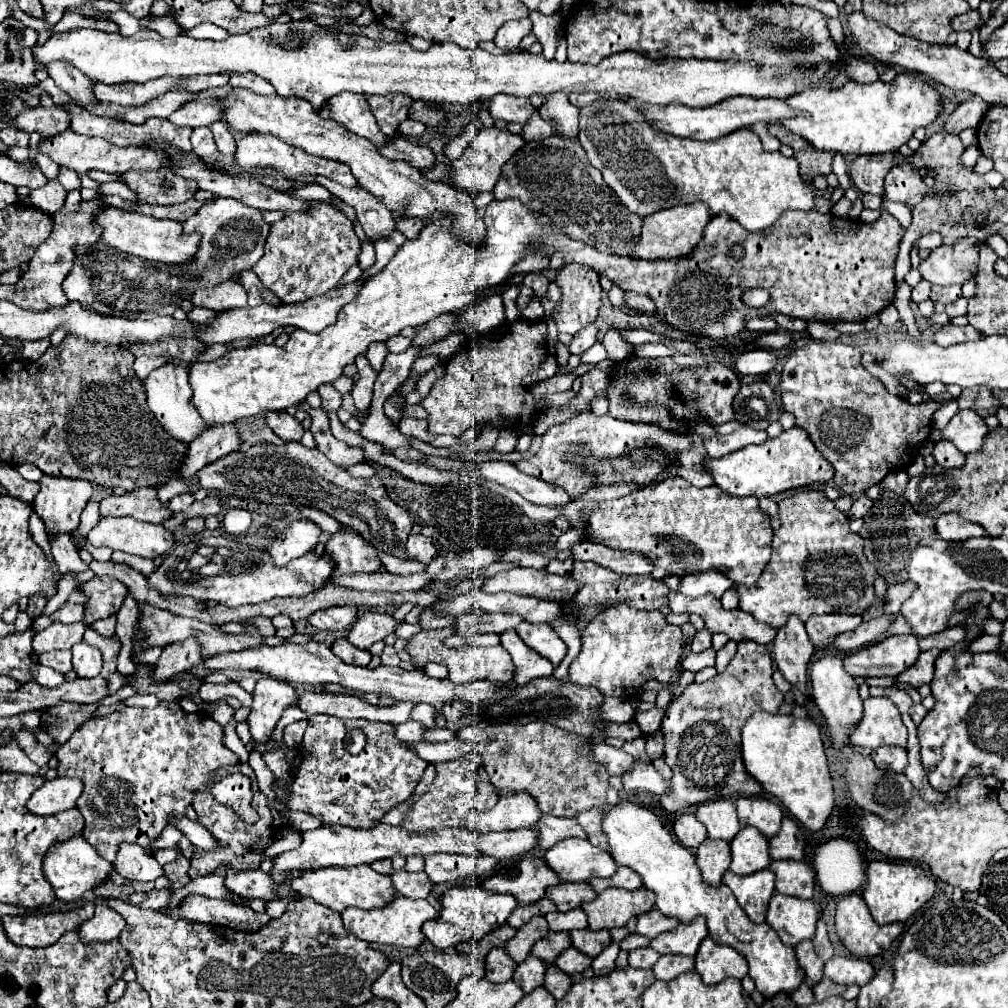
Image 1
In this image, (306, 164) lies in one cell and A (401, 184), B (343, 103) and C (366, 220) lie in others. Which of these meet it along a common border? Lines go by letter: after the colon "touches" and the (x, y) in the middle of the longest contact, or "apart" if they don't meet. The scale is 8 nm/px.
A: touches (307, 152)
B: apart
C: touches (327, 177)

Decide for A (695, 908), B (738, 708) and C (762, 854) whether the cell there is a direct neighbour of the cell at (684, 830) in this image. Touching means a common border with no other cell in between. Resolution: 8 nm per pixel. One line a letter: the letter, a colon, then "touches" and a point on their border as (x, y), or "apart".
A: touches (681, 842)
B: touches (685, 810)
C: apart

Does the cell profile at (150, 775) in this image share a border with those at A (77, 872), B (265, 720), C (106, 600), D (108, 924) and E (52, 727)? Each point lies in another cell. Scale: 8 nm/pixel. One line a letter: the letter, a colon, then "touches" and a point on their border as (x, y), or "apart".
A: touches (95, 848)
B: apart
C: apart
D: apart
E: touches (75, 731)

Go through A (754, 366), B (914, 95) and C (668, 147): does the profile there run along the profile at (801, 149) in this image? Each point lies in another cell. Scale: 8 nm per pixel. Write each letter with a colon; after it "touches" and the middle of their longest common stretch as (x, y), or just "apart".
A: apart
B: touches (810, 144)
C: touches (798, 169)

